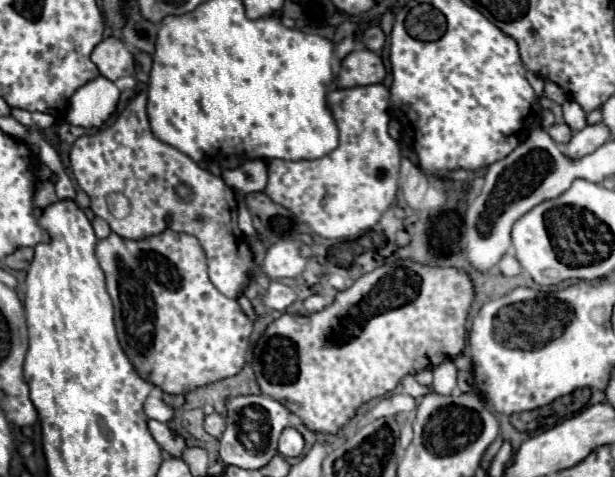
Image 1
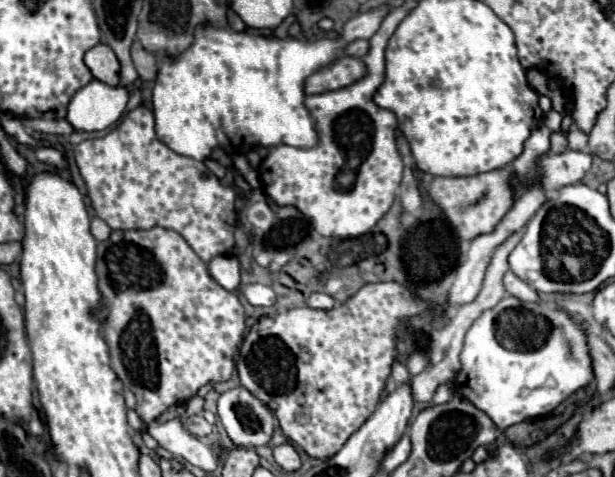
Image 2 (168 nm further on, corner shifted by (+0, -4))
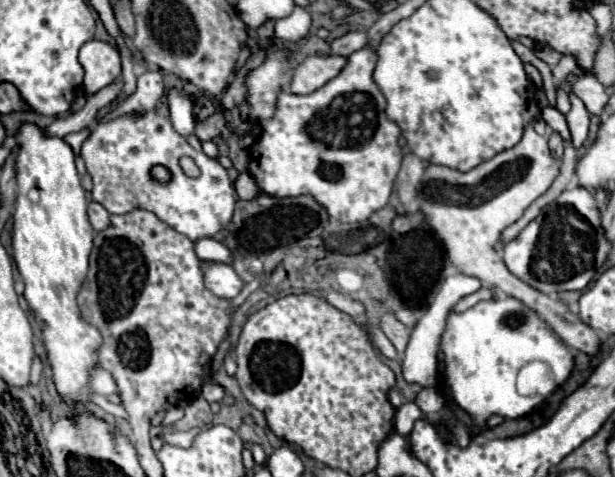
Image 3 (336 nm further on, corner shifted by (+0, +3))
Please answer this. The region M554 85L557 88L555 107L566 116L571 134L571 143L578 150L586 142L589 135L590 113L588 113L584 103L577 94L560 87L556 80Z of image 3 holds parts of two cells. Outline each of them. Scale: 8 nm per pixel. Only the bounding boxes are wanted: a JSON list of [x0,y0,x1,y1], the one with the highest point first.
[[554,80,570,116],[565,91,591,150]]

